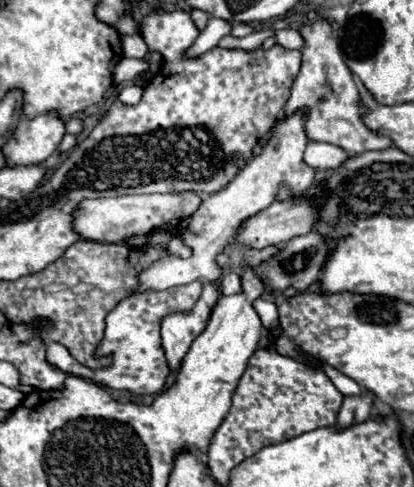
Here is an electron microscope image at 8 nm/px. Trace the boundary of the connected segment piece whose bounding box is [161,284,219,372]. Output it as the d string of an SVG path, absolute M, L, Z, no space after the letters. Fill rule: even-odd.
M205 284L203 294L195 308L187 314L171 314L165 316L161 322L161 338L163 338L163 350L169 364L169 370L179 370L187 350L189 342L193 342L207 326L211 308L215 306L219 298L219 288L215 284Z

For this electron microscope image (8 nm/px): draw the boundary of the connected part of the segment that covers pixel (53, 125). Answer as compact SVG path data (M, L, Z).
M37 116L33 120L21 120L15 128L13 136L3 146L5 166L35 166L43 164L59 146L61 138L65 136L65 124L57 116Z

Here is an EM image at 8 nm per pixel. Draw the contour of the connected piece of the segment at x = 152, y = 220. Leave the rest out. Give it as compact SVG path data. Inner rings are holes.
M191 190L177 192L177 194L139 194L139 196L83 200L79 210L75 212L75 230L85 240L119 244L119 242L125 242L125 238L129 236L151 234L167 226L171 220L177 220L181 216L191 216L201 202L203 202L201 196Z

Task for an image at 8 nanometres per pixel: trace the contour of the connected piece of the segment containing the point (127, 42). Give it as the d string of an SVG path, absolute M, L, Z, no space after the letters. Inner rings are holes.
M139 34L123 36L121 44L123 44L123 56L127 56L127 58L141 58L143 60L149 54L147 44L143 42L143 38Z

